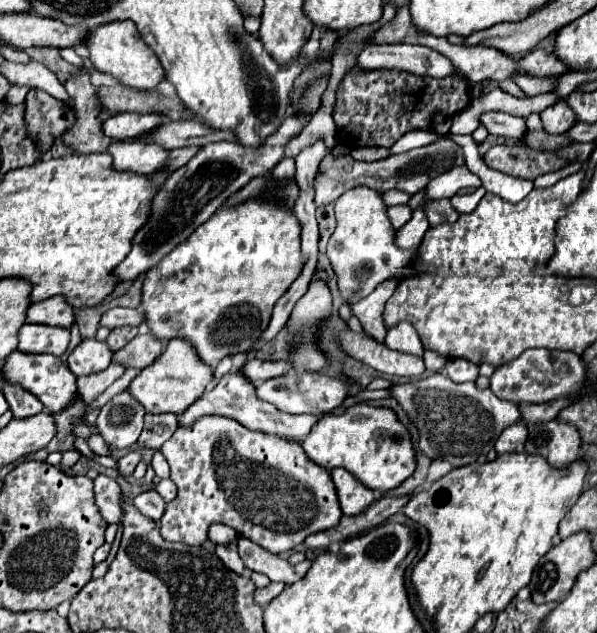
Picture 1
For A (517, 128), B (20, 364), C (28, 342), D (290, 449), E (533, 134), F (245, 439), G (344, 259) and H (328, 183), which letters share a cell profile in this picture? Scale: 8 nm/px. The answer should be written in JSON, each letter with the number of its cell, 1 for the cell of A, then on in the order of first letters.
{"A":1,"B":2,"C":3,"D":4,"E":5,"F":4,"G":6,"H":7}

